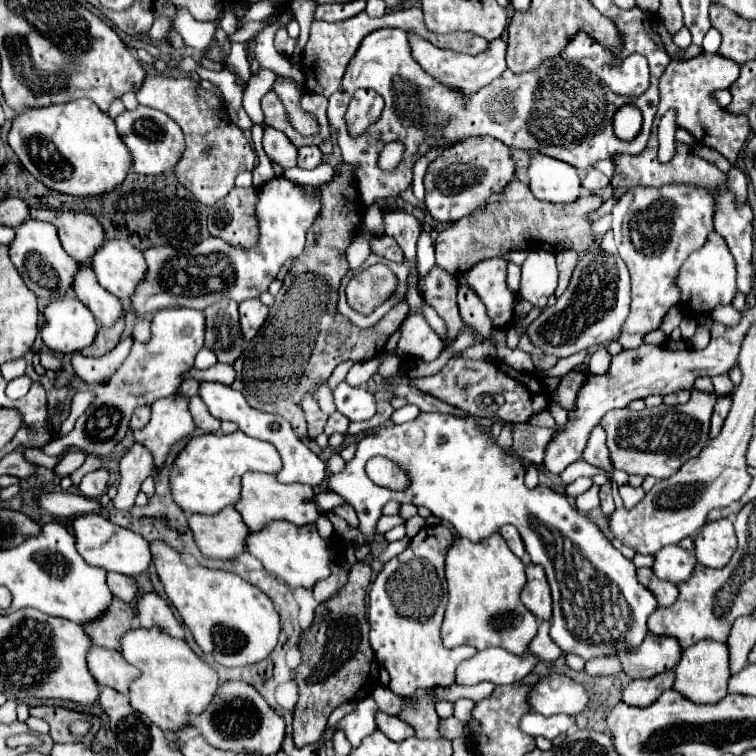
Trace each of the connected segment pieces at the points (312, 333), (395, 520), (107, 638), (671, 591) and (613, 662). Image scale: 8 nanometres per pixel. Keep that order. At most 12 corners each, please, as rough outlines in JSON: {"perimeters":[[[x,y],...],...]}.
{"perimeters":[[[345,163],[231,387],[309,437],[301,407],[339,363],[381,353],[335,309],[363,205]],[[399,515],[381,517],[375,533],[385,533],[405,523]],[[113,599],[83,629],[93,645],[119,651],[119,635],[135,623],[131,605]],[[637,569],[639,583],[647,587],[657,607],[677,601],[677,587],[655,579],[649,569]],[[609,655],[587,661],[589,675],[619,673],[619,659]]]}

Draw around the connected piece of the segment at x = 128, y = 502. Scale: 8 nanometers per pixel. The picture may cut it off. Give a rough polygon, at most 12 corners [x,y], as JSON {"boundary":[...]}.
{"boundary":[[135,443],[121,459],[113,507],[129,511],[153,473],[151,453]]}

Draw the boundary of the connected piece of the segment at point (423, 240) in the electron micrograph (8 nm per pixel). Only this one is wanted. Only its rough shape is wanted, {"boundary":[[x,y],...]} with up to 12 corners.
{"boundary":[[421,227],[417,241],[419,271],[427,273],[435,265],[433,241]]}

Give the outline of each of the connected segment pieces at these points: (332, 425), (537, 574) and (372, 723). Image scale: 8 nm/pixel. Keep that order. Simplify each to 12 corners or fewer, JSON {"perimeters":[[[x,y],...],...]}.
{"perimeters":[[[335,411],[327,425],[325,435],[347,433],[349,419]],[[529,563],[521,601],[537,619],[551,619],[543,567]],[[373,697],[357,701],[335,729],[343,729],[349,743],[377,731],[377,703]]]}

